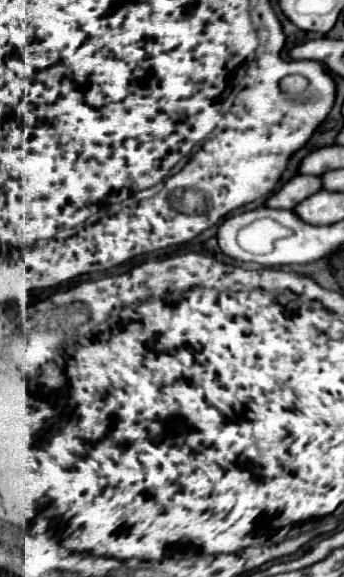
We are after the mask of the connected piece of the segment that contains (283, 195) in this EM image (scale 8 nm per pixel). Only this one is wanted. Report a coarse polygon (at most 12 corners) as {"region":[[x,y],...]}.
{"region":[[297,175],[267,199],[293,209],[321,189],[321,177]]}

